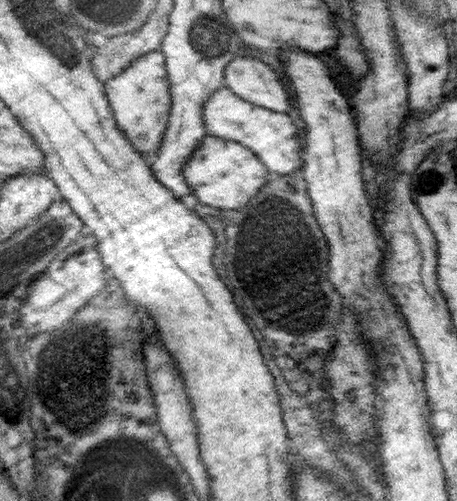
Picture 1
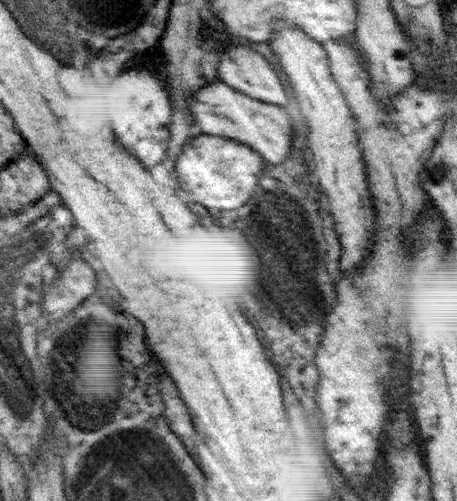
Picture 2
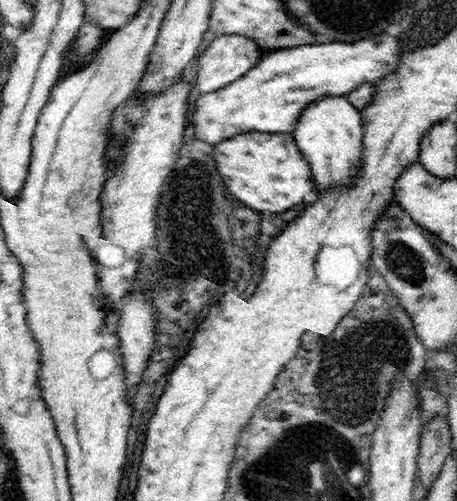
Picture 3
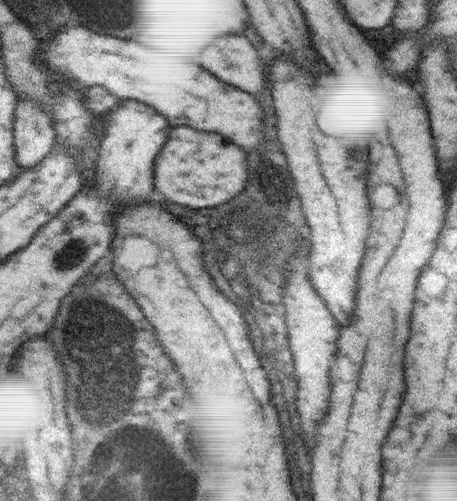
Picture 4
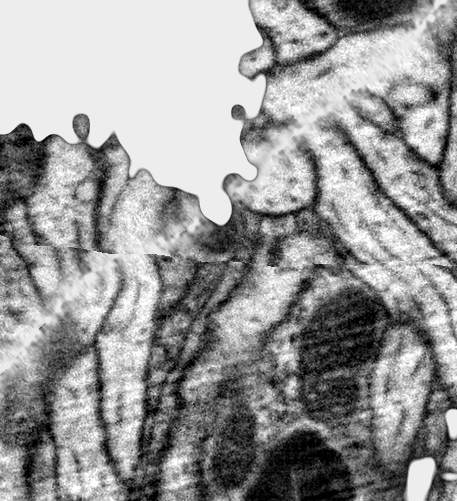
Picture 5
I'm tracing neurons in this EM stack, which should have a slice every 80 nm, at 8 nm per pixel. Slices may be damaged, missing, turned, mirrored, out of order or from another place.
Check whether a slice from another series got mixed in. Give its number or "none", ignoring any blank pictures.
none

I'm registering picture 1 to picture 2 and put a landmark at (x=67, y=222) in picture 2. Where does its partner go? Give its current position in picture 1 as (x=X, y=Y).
(x=70, y=224)

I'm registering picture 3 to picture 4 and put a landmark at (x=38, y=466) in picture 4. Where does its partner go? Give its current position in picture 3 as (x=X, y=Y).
(x=400, y=467)

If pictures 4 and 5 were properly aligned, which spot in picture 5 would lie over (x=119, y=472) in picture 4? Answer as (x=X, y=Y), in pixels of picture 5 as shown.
(x=320, y=476)

